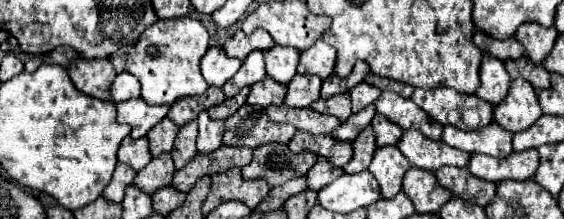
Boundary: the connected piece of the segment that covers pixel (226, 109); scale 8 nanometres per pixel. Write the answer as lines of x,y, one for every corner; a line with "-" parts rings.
243,87
235,97
227,97
223,103
213,105
213,107
207,109
207,111
209,111
209,115
211,115
213,119
227,119
235,109
239,109
239,107
245,103
247,95
249,95
249,87

